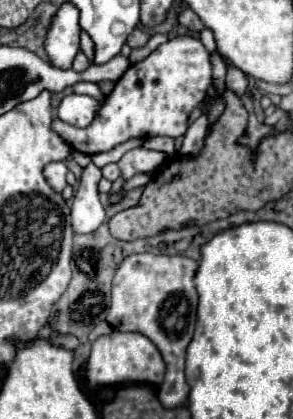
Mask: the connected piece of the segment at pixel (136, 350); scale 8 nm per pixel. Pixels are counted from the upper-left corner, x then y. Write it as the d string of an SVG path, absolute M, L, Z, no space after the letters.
M113 330L107 336L99 336L93 346L85 368L87 384L151 384L159 386L165 376L165 362L157 350L157 346L139 332L119 332Z

